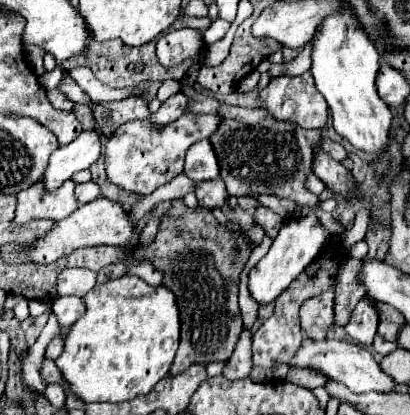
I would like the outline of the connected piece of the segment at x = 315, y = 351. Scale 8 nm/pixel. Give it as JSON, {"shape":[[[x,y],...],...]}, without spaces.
{"shape":[[[304,339],[300,343],[300,349],[288,363],[290,367],[296,369],[310,369],[316,373],[326,375],[328,379],[334,379],[338,383],[344,383],[350,391],[354,393],[366,393],[366,391],[378,391],[378,393],[388,393],[394,389],[394,381],[380,371],[378,363],[374,361],[372,353],[366,351],[364,347],[350,343],[350,341],[340,341],[340,339],[324,339],[324,341],[312,341]]]}

